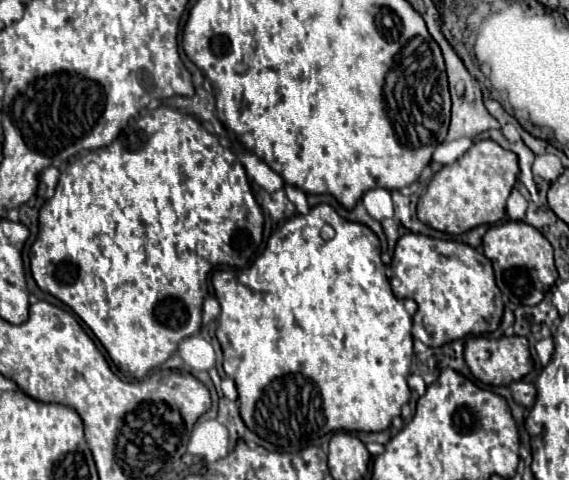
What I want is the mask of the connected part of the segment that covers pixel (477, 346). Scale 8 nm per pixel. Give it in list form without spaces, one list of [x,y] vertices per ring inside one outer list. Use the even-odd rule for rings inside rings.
[[[469,337],[465,341],[465,361],[473,373],[473,377],[485,385],[511,385],[513,381],[519,381],[525,377],[531,367],[533,359],[529,353],[529,343],[525,337],[499,337],[499,339],[487,339],[487,337]]]

